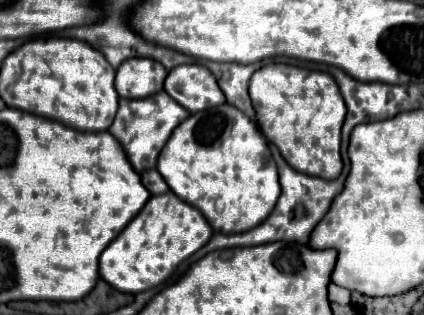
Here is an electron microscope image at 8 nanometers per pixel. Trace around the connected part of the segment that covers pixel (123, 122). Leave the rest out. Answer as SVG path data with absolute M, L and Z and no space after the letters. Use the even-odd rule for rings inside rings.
M162 90L156 96L148 96L144 100L120 100L120 108L118 108L114 124L110 126L110 132L116 136L116 140L120 140L134 170L142 174L146 170L156 168L156 158L160 150L168 142L174 128L180 126L188 116L190 116L188 110L180 108L180 104L176 104L176 100L172 100Z

